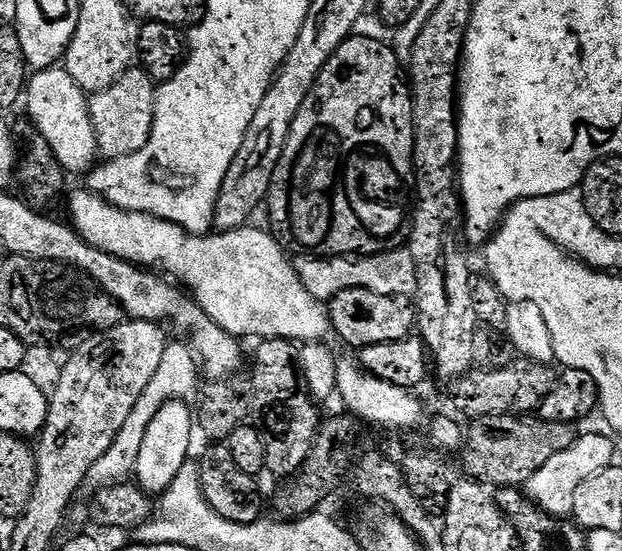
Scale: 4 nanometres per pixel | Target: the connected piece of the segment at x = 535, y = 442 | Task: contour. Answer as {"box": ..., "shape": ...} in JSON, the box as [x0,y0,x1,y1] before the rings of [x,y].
{"box":[460,415,580,487],"shape":[[[511,415],[509,417],[479,417],[464,437],[460,456],[466,464],[467,478],[491,487],[518,487],[529,481],[548,459],[568,451],[580,433],[574,425],[543,421],[537,415]]]}

